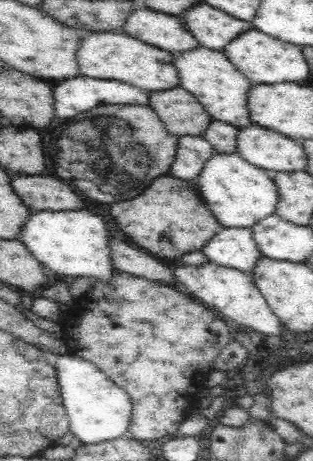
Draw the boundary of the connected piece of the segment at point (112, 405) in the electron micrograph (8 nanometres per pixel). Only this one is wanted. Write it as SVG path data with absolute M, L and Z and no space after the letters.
M72 354L50 355L56 383L69 420L69 431L82 443L96 444L104 440L128 436L133 405L128 394L118 387L102 369Z

